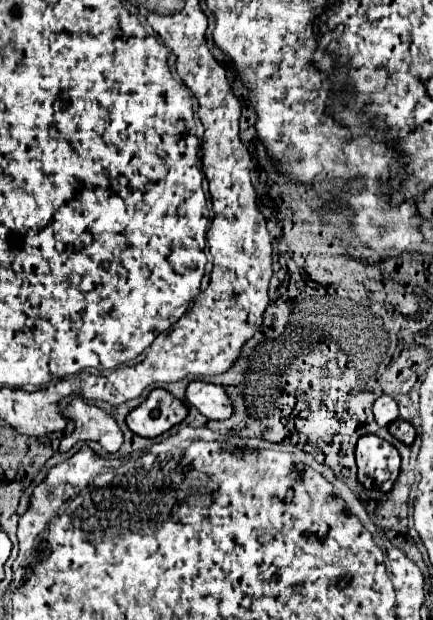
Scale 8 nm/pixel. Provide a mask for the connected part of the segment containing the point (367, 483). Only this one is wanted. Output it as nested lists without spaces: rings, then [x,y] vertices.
[[[362,435],[356,445],[358,481],[366,489],[388,493],[400,473],[400,453],[378,435]]]

